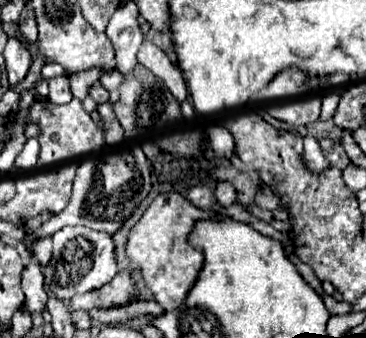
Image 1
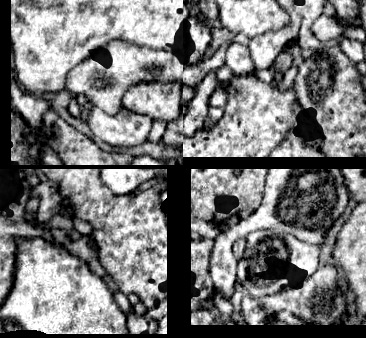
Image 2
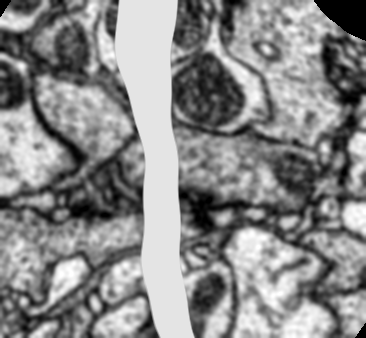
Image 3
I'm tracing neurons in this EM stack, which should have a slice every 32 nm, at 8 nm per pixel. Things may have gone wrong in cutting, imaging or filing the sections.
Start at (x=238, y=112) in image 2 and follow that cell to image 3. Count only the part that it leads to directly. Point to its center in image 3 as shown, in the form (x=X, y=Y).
(x=309, y=105)

